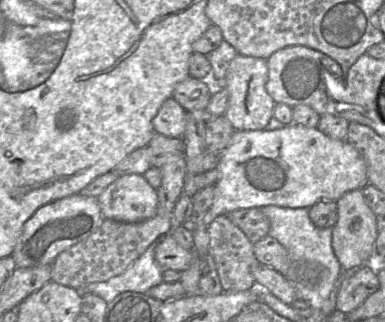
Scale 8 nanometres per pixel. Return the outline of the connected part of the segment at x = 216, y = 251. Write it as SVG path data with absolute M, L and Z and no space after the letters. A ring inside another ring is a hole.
M220 215L209 226L210 251L224 292L245 291L257 287L251 267L257 261L253 243L227 215Z

